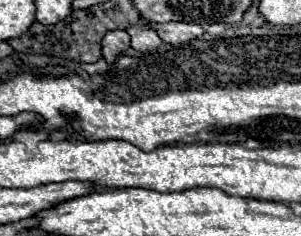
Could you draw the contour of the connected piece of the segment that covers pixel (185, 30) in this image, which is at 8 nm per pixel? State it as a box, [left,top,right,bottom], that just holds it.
[150,23,204,45]

